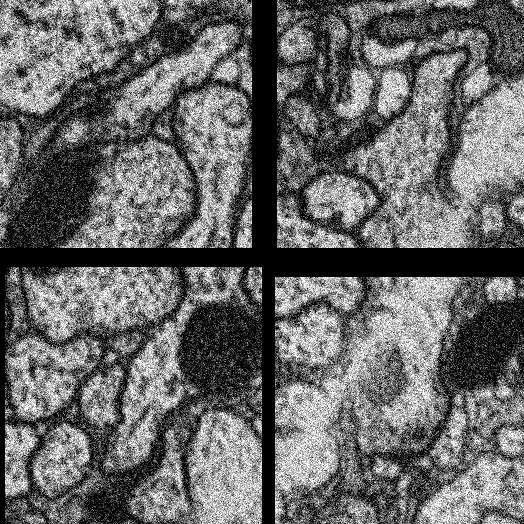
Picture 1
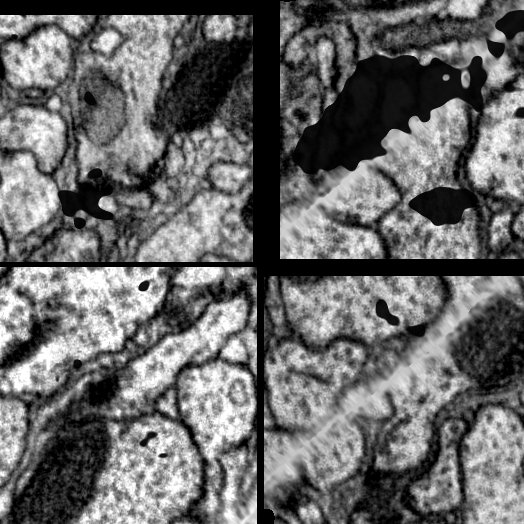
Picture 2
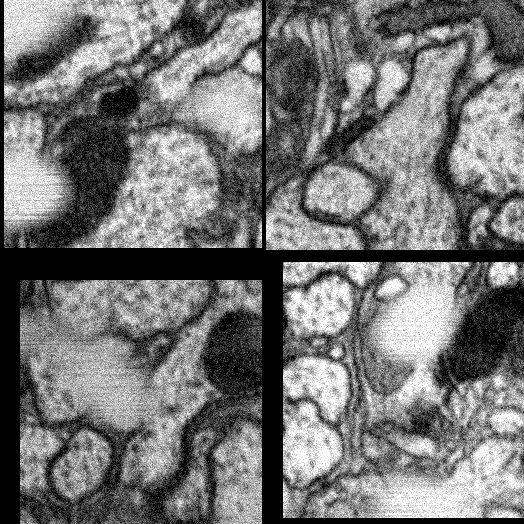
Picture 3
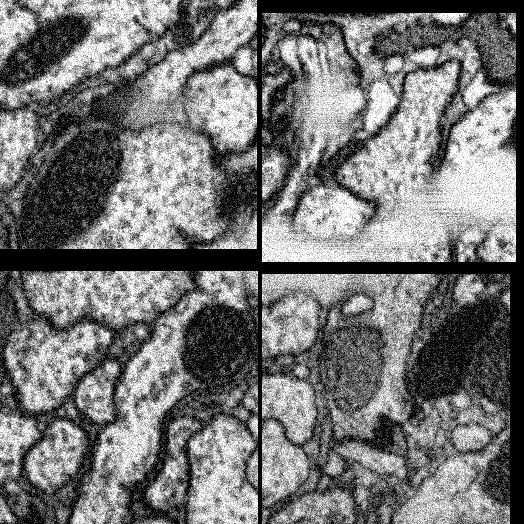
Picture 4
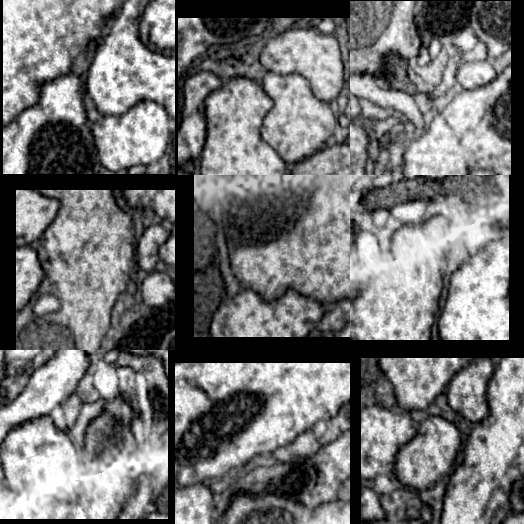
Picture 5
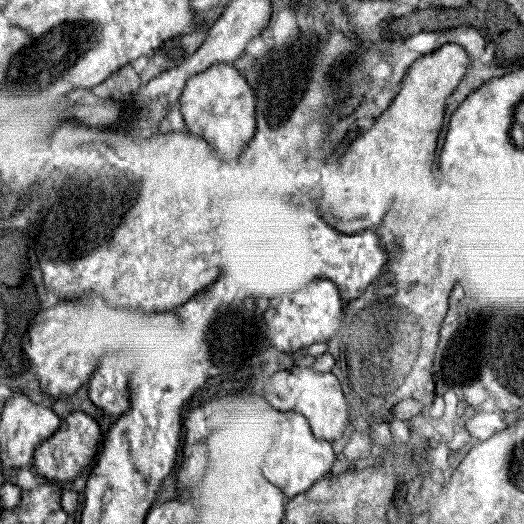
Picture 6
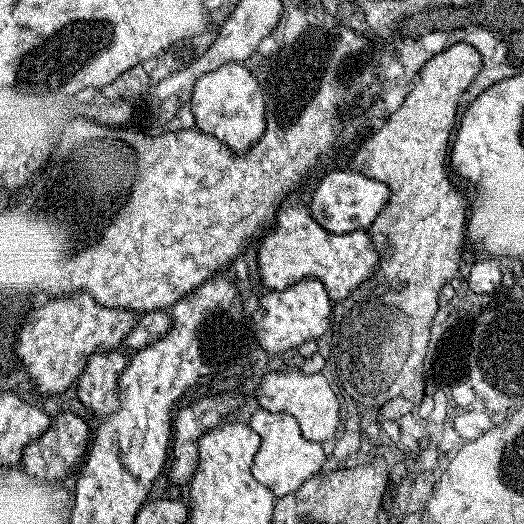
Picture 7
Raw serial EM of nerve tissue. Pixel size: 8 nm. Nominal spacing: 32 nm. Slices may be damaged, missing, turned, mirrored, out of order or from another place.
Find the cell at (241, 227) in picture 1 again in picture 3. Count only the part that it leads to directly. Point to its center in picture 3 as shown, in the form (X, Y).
(288, 241)

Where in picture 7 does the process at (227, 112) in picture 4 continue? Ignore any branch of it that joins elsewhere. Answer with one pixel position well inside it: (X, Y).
(228, 104)

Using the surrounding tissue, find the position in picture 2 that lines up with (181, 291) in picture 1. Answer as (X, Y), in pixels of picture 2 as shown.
(439, 300)

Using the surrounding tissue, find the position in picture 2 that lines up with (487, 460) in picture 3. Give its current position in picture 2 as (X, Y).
(204, 212)

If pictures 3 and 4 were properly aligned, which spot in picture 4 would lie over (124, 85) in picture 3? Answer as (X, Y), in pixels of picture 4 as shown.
(115, 86)

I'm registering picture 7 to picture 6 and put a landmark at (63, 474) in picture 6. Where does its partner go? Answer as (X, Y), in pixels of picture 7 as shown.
(53, 474)

